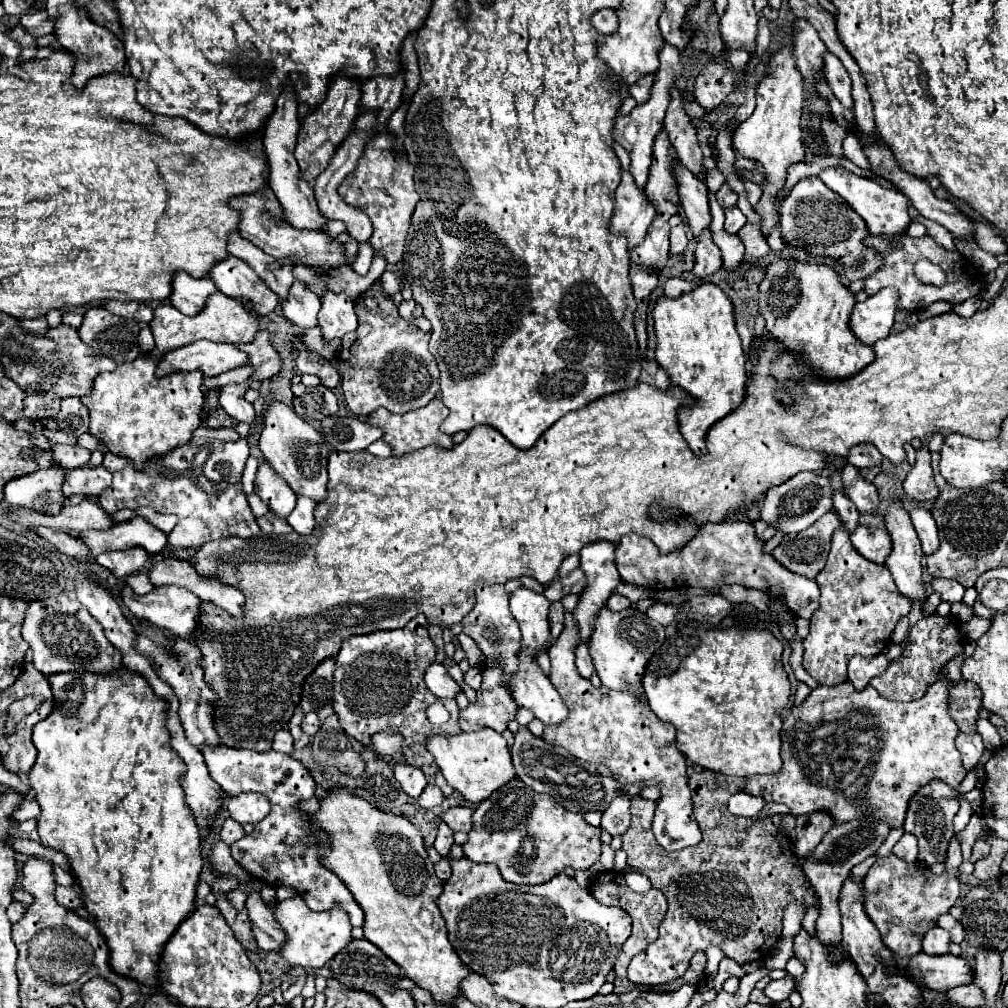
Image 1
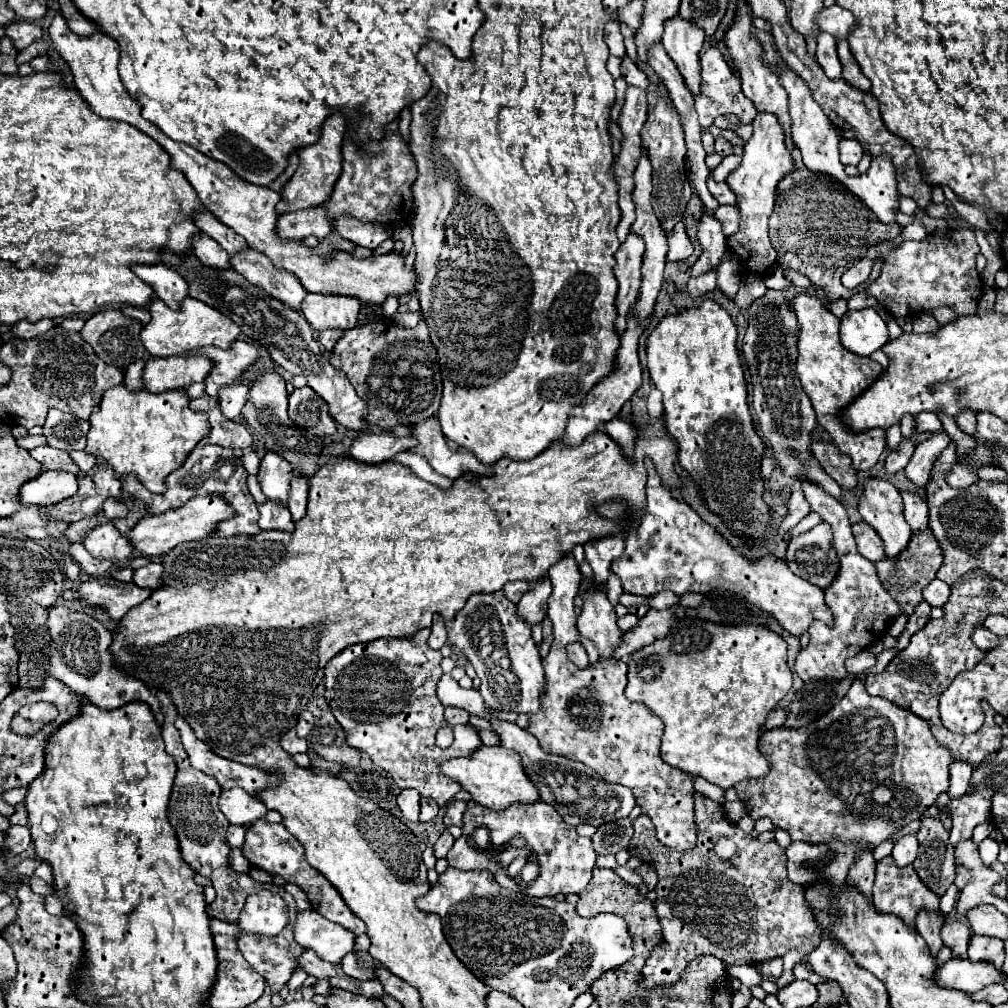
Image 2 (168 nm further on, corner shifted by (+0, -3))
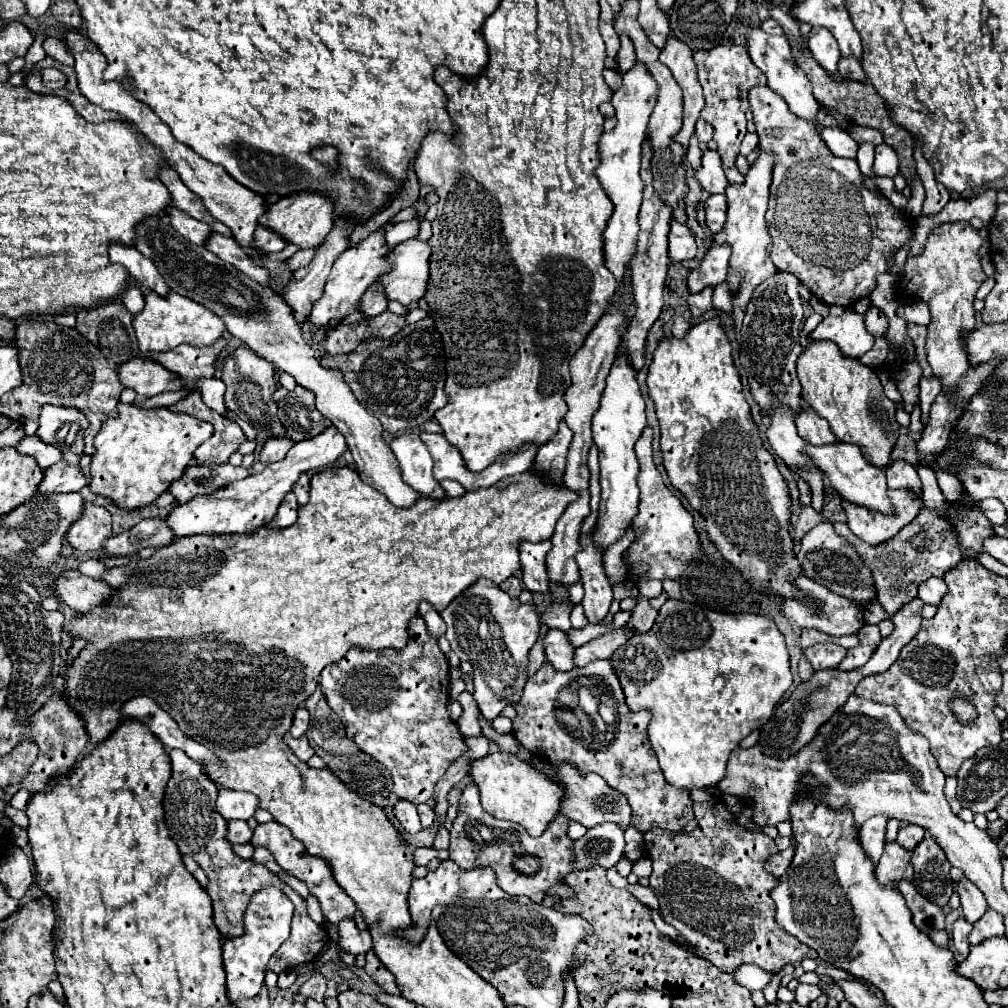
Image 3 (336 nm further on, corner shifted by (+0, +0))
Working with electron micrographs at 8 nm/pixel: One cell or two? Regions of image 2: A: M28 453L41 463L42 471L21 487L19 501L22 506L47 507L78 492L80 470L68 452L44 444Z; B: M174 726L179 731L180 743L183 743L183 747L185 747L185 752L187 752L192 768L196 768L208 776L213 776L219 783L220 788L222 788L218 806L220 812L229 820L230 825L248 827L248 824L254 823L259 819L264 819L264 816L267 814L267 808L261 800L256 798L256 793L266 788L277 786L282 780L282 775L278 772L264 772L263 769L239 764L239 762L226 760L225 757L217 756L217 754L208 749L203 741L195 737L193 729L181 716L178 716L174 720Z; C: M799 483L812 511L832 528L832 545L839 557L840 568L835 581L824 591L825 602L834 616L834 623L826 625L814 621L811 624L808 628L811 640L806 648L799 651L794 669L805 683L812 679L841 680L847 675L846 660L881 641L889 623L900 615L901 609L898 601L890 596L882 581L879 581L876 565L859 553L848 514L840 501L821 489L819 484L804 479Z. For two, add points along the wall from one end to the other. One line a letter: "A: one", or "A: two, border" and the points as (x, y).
A: two, border (42, 471), (63, 469), (78, 475)
B: two, border (222, 790), (238, 786), (255, 795)
C: one

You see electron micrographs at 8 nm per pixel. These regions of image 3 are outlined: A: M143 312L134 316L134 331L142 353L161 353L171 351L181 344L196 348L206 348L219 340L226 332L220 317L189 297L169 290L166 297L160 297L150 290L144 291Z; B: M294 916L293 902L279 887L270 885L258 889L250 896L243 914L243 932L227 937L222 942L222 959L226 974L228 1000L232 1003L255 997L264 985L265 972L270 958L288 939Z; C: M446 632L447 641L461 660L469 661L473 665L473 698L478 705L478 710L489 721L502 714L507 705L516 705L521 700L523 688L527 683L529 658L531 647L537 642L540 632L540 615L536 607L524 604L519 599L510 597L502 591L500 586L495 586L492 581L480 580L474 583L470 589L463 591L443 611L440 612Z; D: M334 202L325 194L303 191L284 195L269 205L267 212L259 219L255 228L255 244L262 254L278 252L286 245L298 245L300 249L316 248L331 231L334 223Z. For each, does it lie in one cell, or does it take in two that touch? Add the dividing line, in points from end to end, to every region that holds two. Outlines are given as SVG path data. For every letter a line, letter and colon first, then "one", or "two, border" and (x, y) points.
A: one
B: one
C: one
D: two, border (259, 224), (264, 224), (279, 232), (288, 242)

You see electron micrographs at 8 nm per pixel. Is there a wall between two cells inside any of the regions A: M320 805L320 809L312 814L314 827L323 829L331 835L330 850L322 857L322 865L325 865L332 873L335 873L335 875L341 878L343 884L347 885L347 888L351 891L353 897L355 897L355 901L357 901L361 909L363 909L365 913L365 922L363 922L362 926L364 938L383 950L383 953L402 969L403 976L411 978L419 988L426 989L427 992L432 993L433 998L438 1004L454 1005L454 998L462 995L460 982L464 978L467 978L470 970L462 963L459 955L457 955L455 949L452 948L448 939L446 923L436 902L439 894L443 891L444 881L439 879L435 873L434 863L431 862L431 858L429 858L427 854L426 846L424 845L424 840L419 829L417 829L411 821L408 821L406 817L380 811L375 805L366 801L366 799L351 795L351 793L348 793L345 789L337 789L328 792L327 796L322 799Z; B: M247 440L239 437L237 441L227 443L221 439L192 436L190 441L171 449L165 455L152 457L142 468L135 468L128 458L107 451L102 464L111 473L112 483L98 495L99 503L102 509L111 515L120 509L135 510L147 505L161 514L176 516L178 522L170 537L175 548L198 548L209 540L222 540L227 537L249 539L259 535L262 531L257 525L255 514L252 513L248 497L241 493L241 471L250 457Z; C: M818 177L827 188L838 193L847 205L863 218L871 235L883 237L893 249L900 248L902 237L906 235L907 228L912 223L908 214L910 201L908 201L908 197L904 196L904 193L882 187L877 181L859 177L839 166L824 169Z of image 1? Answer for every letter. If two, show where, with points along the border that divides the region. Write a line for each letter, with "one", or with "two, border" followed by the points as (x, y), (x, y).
A: one
B: one
C: one

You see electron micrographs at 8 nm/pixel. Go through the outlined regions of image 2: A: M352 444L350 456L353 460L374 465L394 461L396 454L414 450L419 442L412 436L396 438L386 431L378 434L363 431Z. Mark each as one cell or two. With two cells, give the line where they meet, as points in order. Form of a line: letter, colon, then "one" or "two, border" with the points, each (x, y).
A: one

